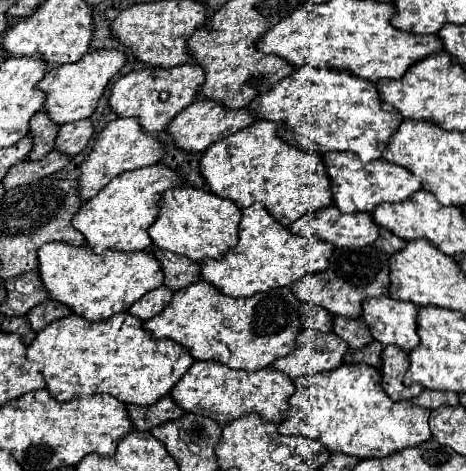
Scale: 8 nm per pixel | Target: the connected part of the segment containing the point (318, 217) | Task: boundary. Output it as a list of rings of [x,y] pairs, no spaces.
[[[325,207],[297,219],[289,225],[291,233],[331,243],[333,247],[367,247],[377,239],[379,227],[371,213],[341,213],[337,207]]]

